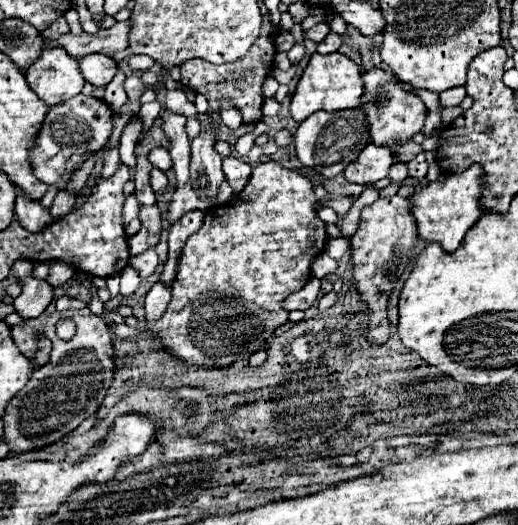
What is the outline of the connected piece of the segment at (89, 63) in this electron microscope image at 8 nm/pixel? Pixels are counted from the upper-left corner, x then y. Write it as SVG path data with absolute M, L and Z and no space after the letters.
M85 55L83 59L79 59L79 71L87 83L105 87L113 79L117 63L107 55Z

